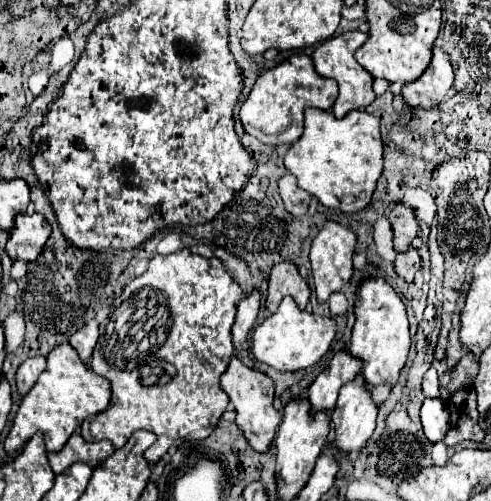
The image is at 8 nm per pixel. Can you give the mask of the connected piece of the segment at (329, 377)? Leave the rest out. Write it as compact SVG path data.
M339 351L329 367L317 375L317 379L307 389L307 399L311 403L311 417L315 417L319 411L331 411L337 401L337 393L343 385L349 381L355 381L355 377L361 371L361 361L351 357L347 351Z

